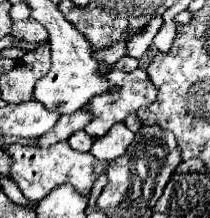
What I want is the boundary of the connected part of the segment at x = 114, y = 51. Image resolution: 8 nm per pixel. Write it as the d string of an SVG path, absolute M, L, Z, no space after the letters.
M120 40L120 42L116 42L116 44L110 44L108 48L94 52L92 56L94 56L94 60L98 60L98 62L108 62L110 66L114 66L116 60L120 60L122 56L126 56L126 40Z

